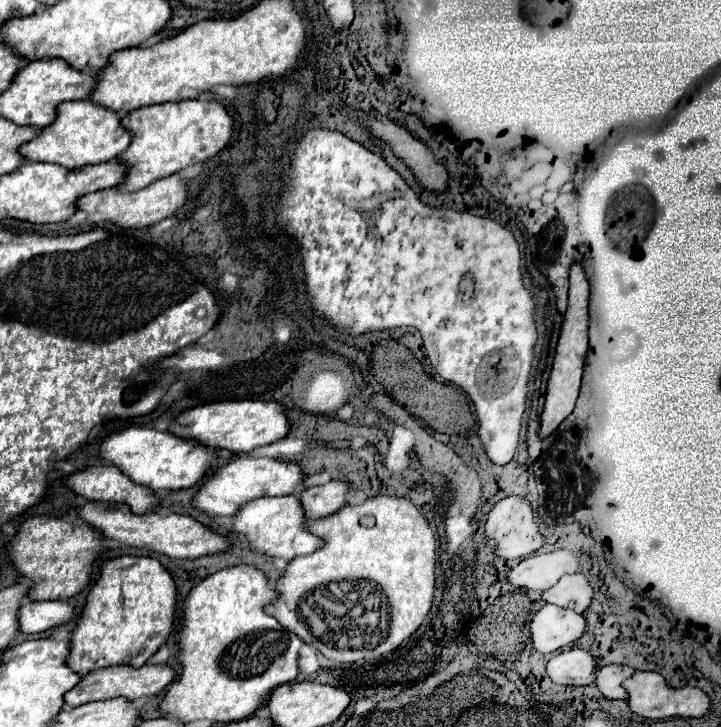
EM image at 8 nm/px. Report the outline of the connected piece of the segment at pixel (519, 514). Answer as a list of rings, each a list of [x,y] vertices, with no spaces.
[[[507,496],[495,504],[495,508],[489,512],[485,534],[489,540],[495,542],[495,550],[503,558],[525,558],[545,544],[545,536],[533,522],[533,508],[521,496]]]

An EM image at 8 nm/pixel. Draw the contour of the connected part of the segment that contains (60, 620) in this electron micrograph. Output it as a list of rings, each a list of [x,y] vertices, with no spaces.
[[[25,600],[21,604],[19,614],[19,628],[27,634],[39,634],[53,626],[61,626],[73,620],[77,614],[75,604],[67,600]]]

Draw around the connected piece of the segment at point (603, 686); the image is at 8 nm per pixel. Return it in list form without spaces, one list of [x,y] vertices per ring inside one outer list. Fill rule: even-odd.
[[[603,666],[599,668],[597,672],[597,686],[599,690],[603,692],[605,698],[611,698],[611,700],[627,700],[629,694],[625,692],[623,688],[623,682],[633,676],[633,668],[631,666]]]

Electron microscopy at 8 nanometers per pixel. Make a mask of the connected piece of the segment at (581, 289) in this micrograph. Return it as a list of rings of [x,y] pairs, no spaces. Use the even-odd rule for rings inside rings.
[[[575,262],[571,266],[569,280],[571,280],[569,306],[567,306],[565,322],[563,322],[563,328],[561,328],[551,378],[549,378],[549,384],[547,384],[545,408],[543,408],[543,414],[541,414],[541,436],[549,436],[573,412],[575,400],[579,396],[581,374],[583,374],[587,350],[589,350],[589,280],[587,280],[587,274],[585,274],[581,262]]]

